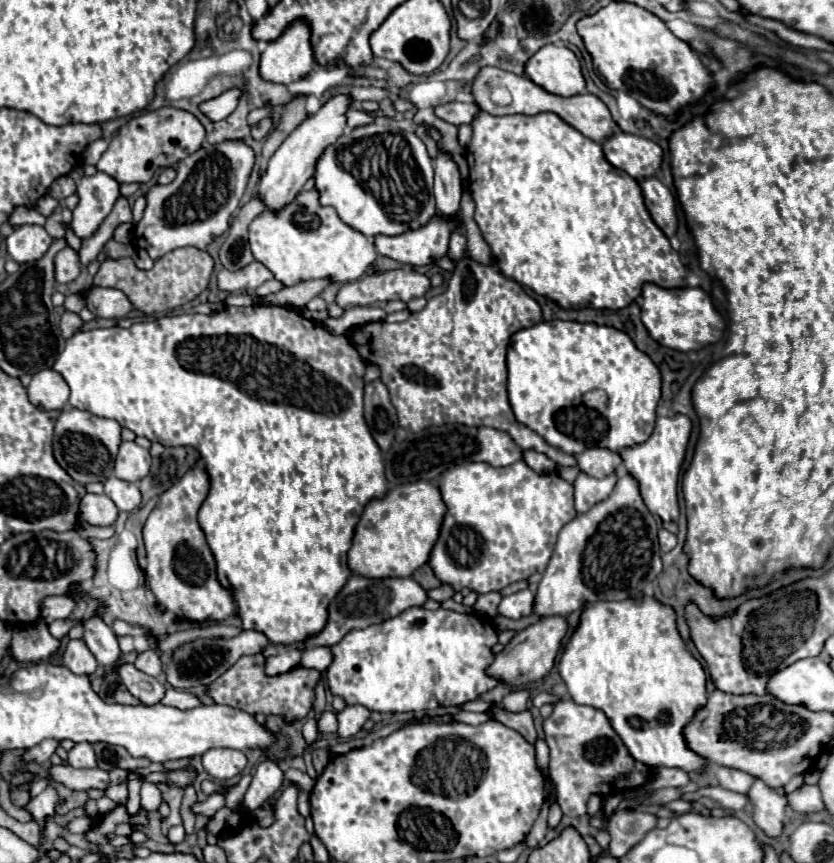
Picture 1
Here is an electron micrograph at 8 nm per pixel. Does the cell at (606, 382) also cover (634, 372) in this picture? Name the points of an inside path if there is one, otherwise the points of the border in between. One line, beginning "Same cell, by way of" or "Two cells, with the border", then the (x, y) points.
Same cell, by way of (622, 380)

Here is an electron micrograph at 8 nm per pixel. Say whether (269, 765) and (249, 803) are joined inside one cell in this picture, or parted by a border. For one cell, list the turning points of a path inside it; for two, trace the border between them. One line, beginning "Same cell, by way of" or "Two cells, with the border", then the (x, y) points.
Same cell, by way of (272, 773), (257, 799)

